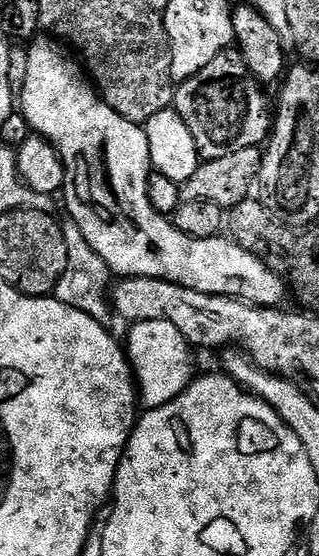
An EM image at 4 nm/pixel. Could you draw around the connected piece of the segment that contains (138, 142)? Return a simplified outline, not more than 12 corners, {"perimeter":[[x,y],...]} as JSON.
{"perimeter":[[60,41],[28,43],[19,110],[65,166],[68,217],[114,275],[277,308],[232,237],[151,208],[144,129]]}

